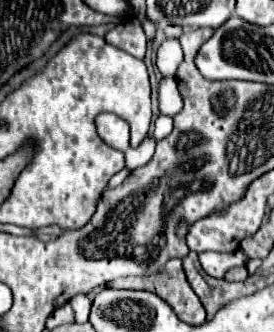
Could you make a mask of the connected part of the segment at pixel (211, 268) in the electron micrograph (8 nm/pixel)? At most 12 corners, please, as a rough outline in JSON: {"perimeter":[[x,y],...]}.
{"perimeter":[[242,251],[198,253],[202,269],[222,279],[228,269],[248,263]]}

